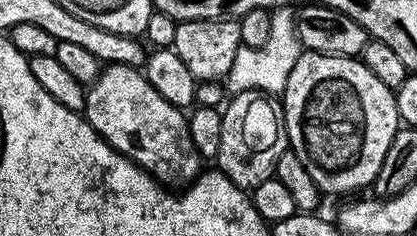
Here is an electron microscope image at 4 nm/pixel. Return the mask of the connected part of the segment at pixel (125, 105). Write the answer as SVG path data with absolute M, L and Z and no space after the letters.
M108 64L100 71L95 83L87 88L87 104L82 115L97 130L97 134L113 150L129 158L138 168L143 168L154 180L164 186L186 186L196 180L201 171L201 157L193 138L189 138L189 126L184 109L173 106L149 86L146 75L138 67L129 64Z

